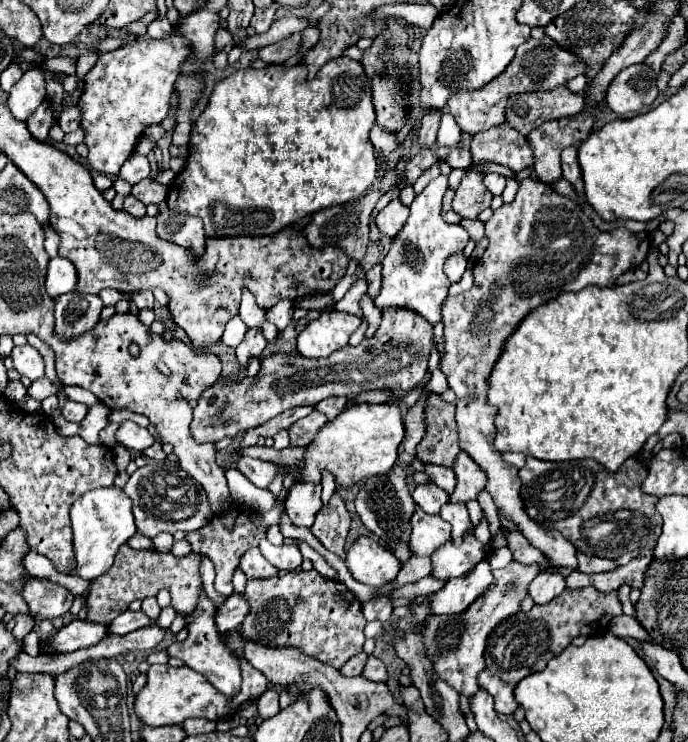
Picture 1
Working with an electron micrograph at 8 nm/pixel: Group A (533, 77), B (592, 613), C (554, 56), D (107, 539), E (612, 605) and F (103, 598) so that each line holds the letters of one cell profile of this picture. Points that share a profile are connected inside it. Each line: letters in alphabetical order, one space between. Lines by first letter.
A C
B E
D
F

